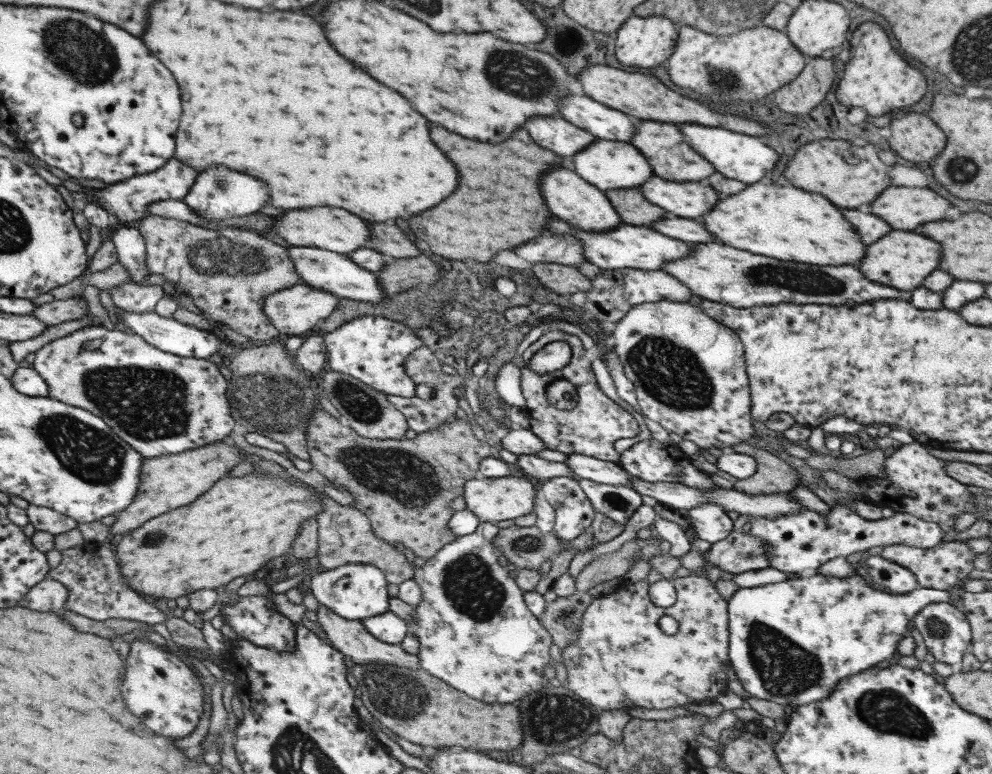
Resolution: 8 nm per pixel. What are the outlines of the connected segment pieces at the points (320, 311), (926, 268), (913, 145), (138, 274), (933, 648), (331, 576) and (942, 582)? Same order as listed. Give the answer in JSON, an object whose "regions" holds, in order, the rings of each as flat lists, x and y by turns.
{"regions":[[[303,283,269,294,263,302,263,310,270,323,278,329,281,336,300,335,312,329,320,320,325,320,337,307,340,298,331,292,318,290]],[[904,230,890,231,880,238,878,242,874,242,872,246,866,250,866,258,862,258,858,268,866,278,875,282,895,288,898,290,913,291,918,286,922,286,924,278,938,268,940,262,940,246,938,242,912,234,912,232,904,232]],[[906,114,890,123,891,150,910,162,930,162,946,144,943,130,924,114]],[[136,225,123,226,114,233,111,240,117,250,117,260,125,267,134,283,149,276,145,266,145,240]],[[938,602,924,607,912,620,912,628,916,628,926,644,928,651,937,662,950,666,962,663,964,655,971,652,971,628,964,612,948,602]],[[351,563,338,568,326,569,310,576,310,590,321,605,338,616,361,621,388,611,390,596,385,574,370,564]],[[942,542,932,548,914,548,904,544,886,546,882,550,882,557,892,563,898,564,914,573,919,587,948,591,956,584,962,585,968,574,974,569,976,554,970,550,967,542]]]}

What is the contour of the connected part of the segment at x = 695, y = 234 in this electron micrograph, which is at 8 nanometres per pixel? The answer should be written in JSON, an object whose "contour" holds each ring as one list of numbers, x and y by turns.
{"contour":[[666,216,662,218,662,222,652,224,654,230,670,236,670,238,678,238,684,242,710,242,716,240,710,232,706,232,706,228,694,220,686,220,686,218,678,218,678,216]]}

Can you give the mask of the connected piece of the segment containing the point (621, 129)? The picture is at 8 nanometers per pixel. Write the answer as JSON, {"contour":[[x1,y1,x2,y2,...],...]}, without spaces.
{"contour":[[570,94,560,102,560,114,574,126,592,132,596,138,622,140,622,142,630,142,634,128,640,122,618,110,602,106,588,96,578,94]]}

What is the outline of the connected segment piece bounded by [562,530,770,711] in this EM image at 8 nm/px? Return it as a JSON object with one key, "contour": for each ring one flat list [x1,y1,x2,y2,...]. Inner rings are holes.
{"contour":[[732,530,723,540,712,543,712,548,703,553,704,567,701,571,691,571,689,577,672,578,670,582,677,593,676,602,668,608,656,606,649,598,650,584,646,579,636,584,622,583,612,594,593,599,581,616,578,640,569,644,562,652,562,663,567,668,565,684,574,694,592,707,593,711,629,710,631,707,676,708,690,703,714,700,727,690,727,672,729,665,729,614,726,598,715,589,710,581,708,570,718,568,720,571,738,574,770,568,770,545,752,533,744,534],[662,616,672,616,678,622,675,634,665,634,658,625]]}

